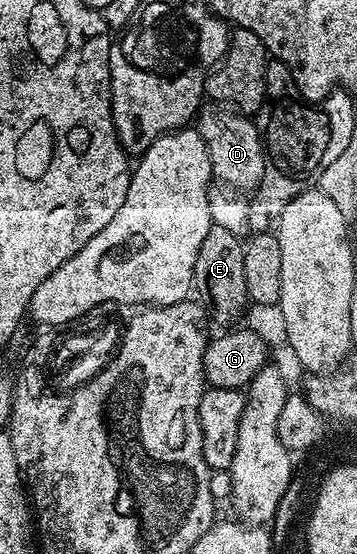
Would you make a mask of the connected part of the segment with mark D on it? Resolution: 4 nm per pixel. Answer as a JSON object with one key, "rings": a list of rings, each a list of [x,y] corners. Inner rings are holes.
{"rings":[[[210,104],[197,115],[196,129],[204,140],[213,177],[238,192],[253,191],[268,169],[268,155],[257,125],[249,117],[222,104]]]}

